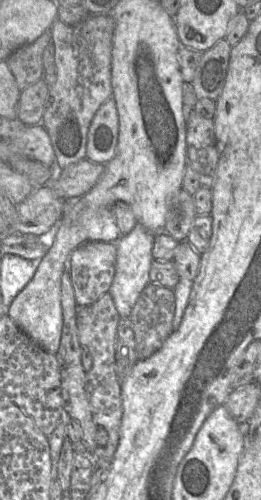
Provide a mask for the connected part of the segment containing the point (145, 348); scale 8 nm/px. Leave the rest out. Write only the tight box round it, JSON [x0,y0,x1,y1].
[130,283,175,360]

